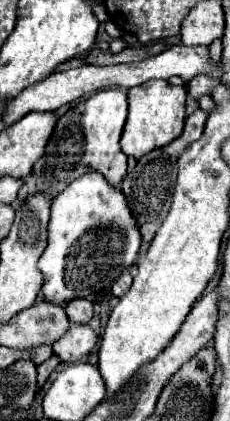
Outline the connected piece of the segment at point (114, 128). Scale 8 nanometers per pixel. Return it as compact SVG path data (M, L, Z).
M120 87L102 89L100 93L88 97L88 101L72 107L58 121L54 135L46 145L44 157L40 157L32 169L32 173L36 175L36 189L40 193L54 199L56 193L64 191L76 177L84 175L86 171L98 171L110 185L120 185L126 175L126 155L118 145L128 115L126 93L128 91Z

